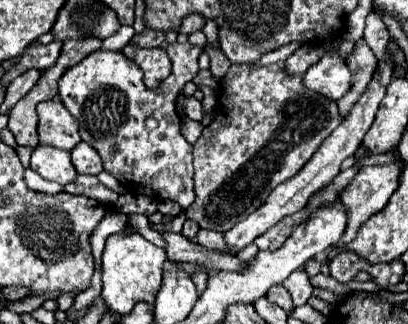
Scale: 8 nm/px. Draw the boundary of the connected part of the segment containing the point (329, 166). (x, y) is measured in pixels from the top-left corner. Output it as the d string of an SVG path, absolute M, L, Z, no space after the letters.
M373 78L371 84L367 86L365 94L363 94L363 96L359 98L359 102L353 106L351 114L341 122L341 126L337 126L337 128L331 132L331 136L321 144L321 148L311 156L311 160L309 160L293 178L289 178L287 182L279 184L279 186L269 194L267 202L265 202L261 208L257 208L247 220L235 224L229 232L225 232L225 244L227 244L227 248L229 248L227 254L233 254L233 256L235 256L235 254L241 252L247 244L251 244L257 236L261 236L263 232L267 232L269 228L273 228L279 220L283 220L283 218L289 216L289 214L295 214L295 212L303 210L303 208L307 206L309 196L311 196L313 192L317 192L319 188L323 188L325 184L329 184L329 182L339 174L341 162L343 162L347 156L353 156L353 154L355 154L355 150L357 150L357 146L361 144L363 136L365 136L367 130L371 128L383 96L385 96L385 86L379 84L379 82Z

